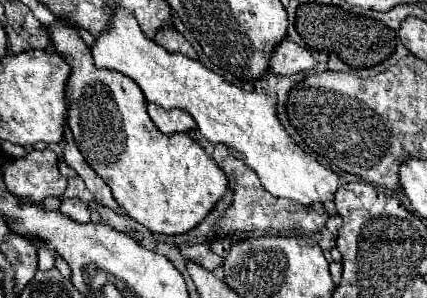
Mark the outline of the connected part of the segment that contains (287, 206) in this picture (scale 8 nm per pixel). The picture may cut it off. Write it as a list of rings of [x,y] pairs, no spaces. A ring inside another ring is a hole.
[[[219,144],[215,146],[213,160],[227,172],[229,186],[233,192],[233,204],[225,212],[225,216],[219,220],[219,236],[229,236],[233,232],[267,232],[267,230],[277,230],[277,232],[287,232],[287,230],[305,230],[305,232],[317,232],[325,226],[329,214],[323,208],[323,204],[313,204],[313,208],[305,208],[303,204],[297,204],[293,200],[281,200],[275,196],[269,196],[265,188],[261,188],[261,182],[241,160],[235,156],[229,156],[227,148],[221,148]]]

